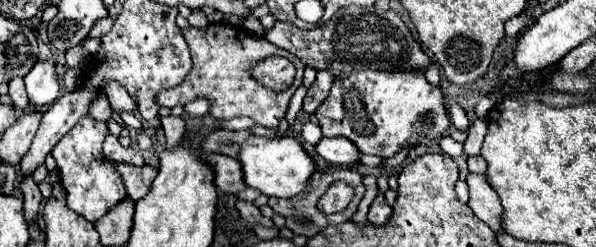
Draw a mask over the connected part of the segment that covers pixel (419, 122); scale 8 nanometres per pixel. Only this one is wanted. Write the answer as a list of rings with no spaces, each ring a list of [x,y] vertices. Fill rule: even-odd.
[[[356,70],[334,80],[330,94],[316,110],[318,124],[324,136],[344,136],[352,140],[362,154],[376,154],[382,158],[392,158],[402,148],[426,144],[430,140],[442,138],[450,128],[450,116],[446,106],[446,96],[440,86],[434,86],[426,80],[422,70]]]

